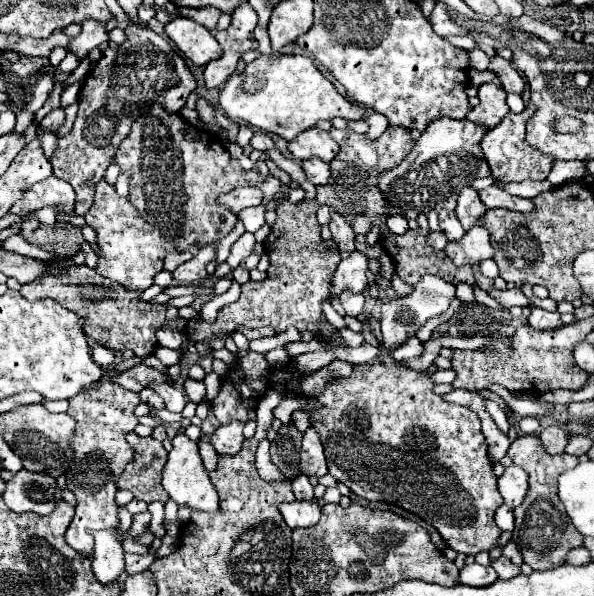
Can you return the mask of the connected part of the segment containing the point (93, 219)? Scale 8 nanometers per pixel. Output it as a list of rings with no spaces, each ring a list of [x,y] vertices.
[[[104,178],[96,184],[96,200],[84,218],[86,224],[94,228],[96,242],[102,252],[102,258],[98,258],[94,270],[100,276],[108,276],[130,290],[146,290],[152,286],[154,276],[164,266],[164,256],[168,252],[178,252],[174,238],[162,236],[156,226],[140,218],[140,212],[132,206],[132,202],[124,196],[118,196],[116,188]]]

